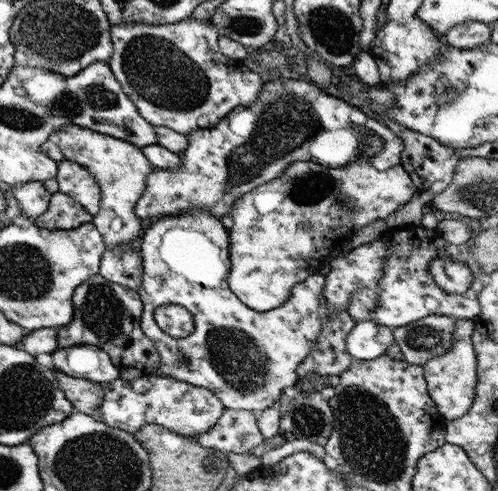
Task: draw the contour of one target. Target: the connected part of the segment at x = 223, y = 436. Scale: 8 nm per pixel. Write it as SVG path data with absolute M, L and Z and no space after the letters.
M226 408L213 428L194 436L194 439L204 447L218 451L248 453L265 439L257 425L257 413L248 409Z

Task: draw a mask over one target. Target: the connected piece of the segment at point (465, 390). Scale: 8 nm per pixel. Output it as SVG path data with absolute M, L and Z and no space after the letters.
M476 320L454 321L454 341L449 350L442 356L432 357L423 367L423 375L428 385L428 393L438 412L448 421L456 420L472 406L475 397L475 386L478 382L476 376L476 354L472 345L472 334Z

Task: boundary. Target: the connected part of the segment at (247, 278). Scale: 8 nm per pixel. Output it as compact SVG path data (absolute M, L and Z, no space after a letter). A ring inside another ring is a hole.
M360 127L367 143L365 151L352 159L344 168L328 167L315 161L296 161L284 170L284 174L244 193L229 212L228 231L231 241L231 272L229 287L244 304L258 312L283 306L292 295L292 288L331 262L332 240L352 236L377 219L386 219L406 205L418 192L408 172L401 164L378 170L369 158L377 156L385 148L385 141L372 130Z

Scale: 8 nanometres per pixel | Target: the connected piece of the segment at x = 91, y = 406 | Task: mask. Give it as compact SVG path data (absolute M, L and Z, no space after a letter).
M56 370L60 388L67 395L67 399L75 405L75 410L94 416L98 411L98 405L104 399L102 384L86 378L73 377L62 371Z

